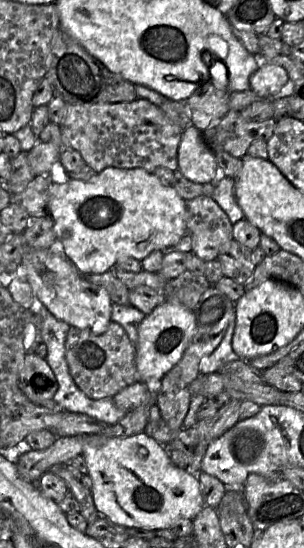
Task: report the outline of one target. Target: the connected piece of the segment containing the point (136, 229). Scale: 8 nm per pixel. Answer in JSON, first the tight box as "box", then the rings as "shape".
{"box":[49,167,187,275],"shape":[[[107,167],[89,180],[52,182],[49,188],[49,215],[57,239],[54,250],[60,250],[82,275],[112,270],[122,257],[133,257],[141,261],[153,251],[174,249],[187,229],[185,205],[186,201],[173,186],[164,185],[153,173],[141,168]]]}

